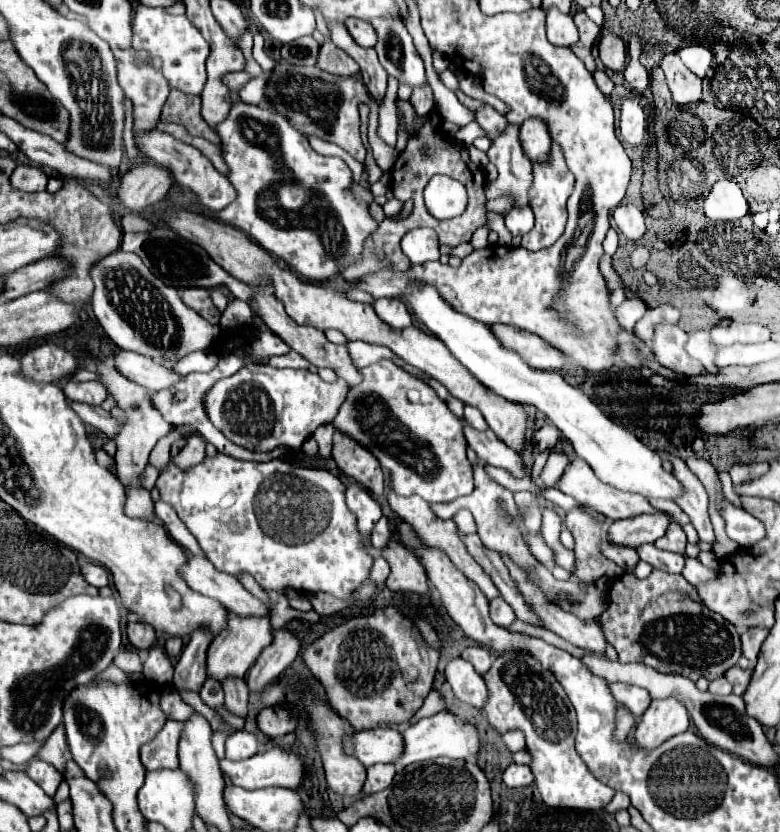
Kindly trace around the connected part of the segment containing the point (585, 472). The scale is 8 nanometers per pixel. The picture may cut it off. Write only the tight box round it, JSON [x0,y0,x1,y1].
[556,458,660,520]

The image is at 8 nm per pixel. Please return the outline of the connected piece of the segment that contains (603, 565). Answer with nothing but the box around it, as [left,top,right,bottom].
[564,510,622,582]

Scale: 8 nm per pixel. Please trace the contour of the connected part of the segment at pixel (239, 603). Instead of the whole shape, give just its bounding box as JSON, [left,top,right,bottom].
[180,556,270,618]

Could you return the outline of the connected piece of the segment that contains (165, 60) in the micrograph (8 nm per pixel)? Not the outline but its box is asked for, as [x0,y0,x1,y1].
[132,4,210,94]

